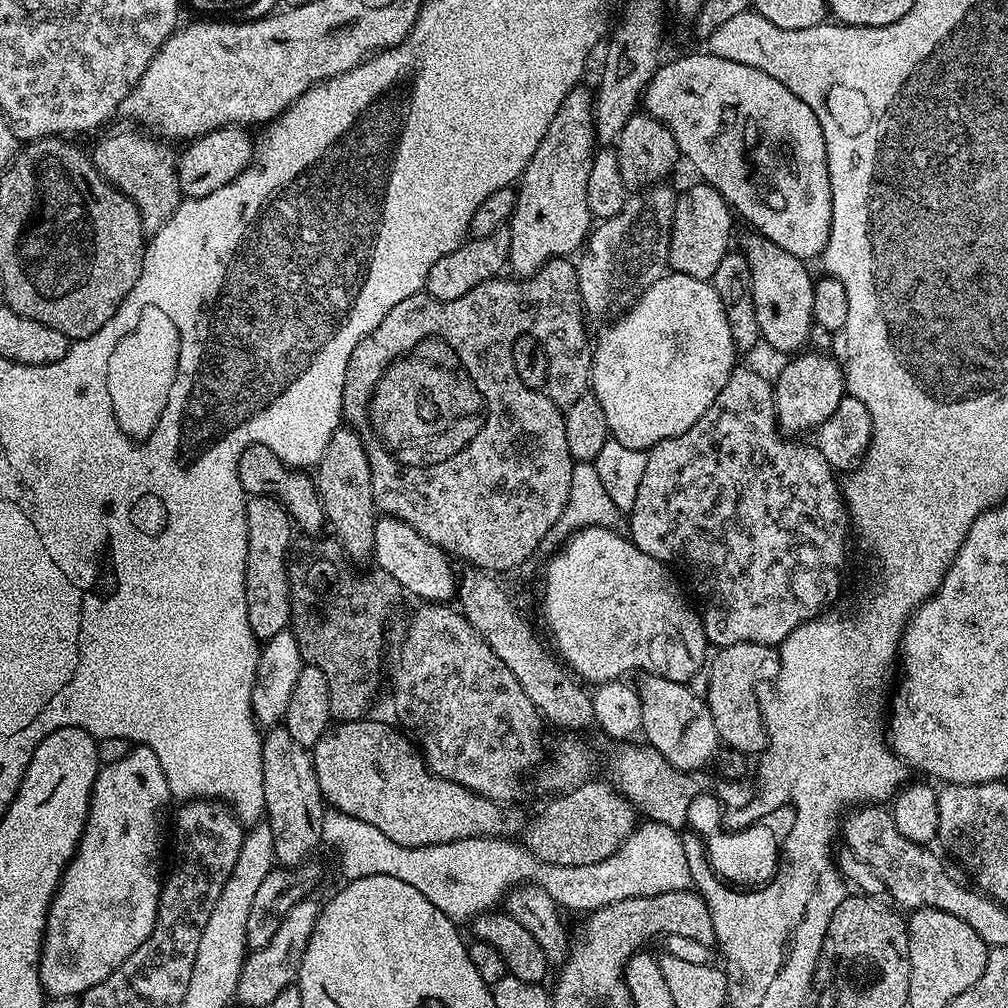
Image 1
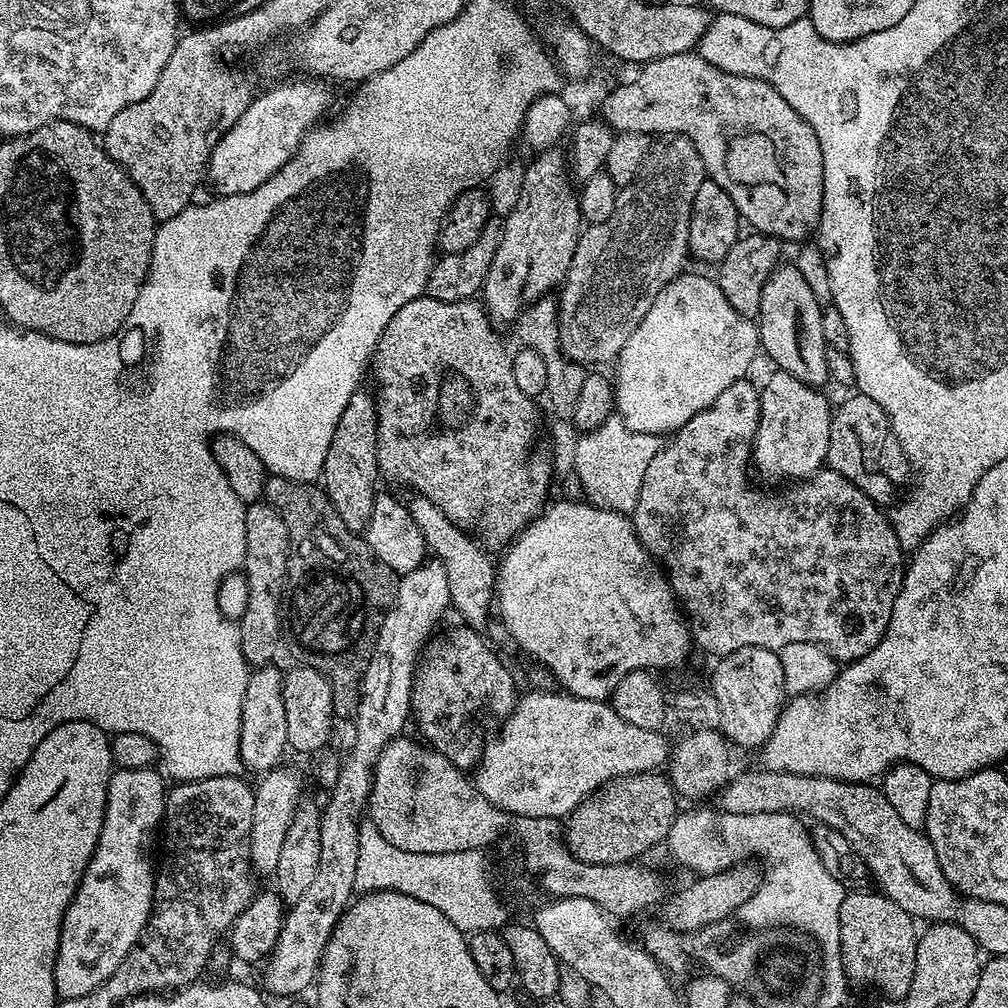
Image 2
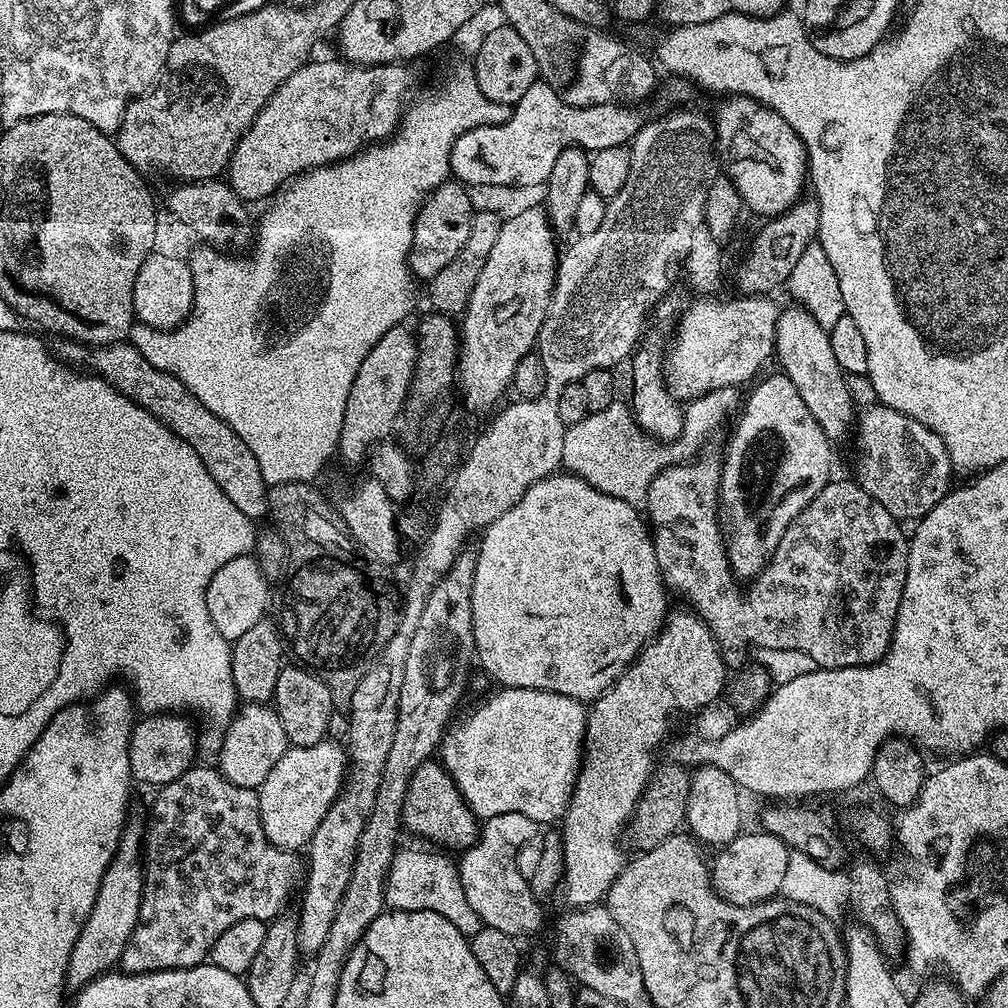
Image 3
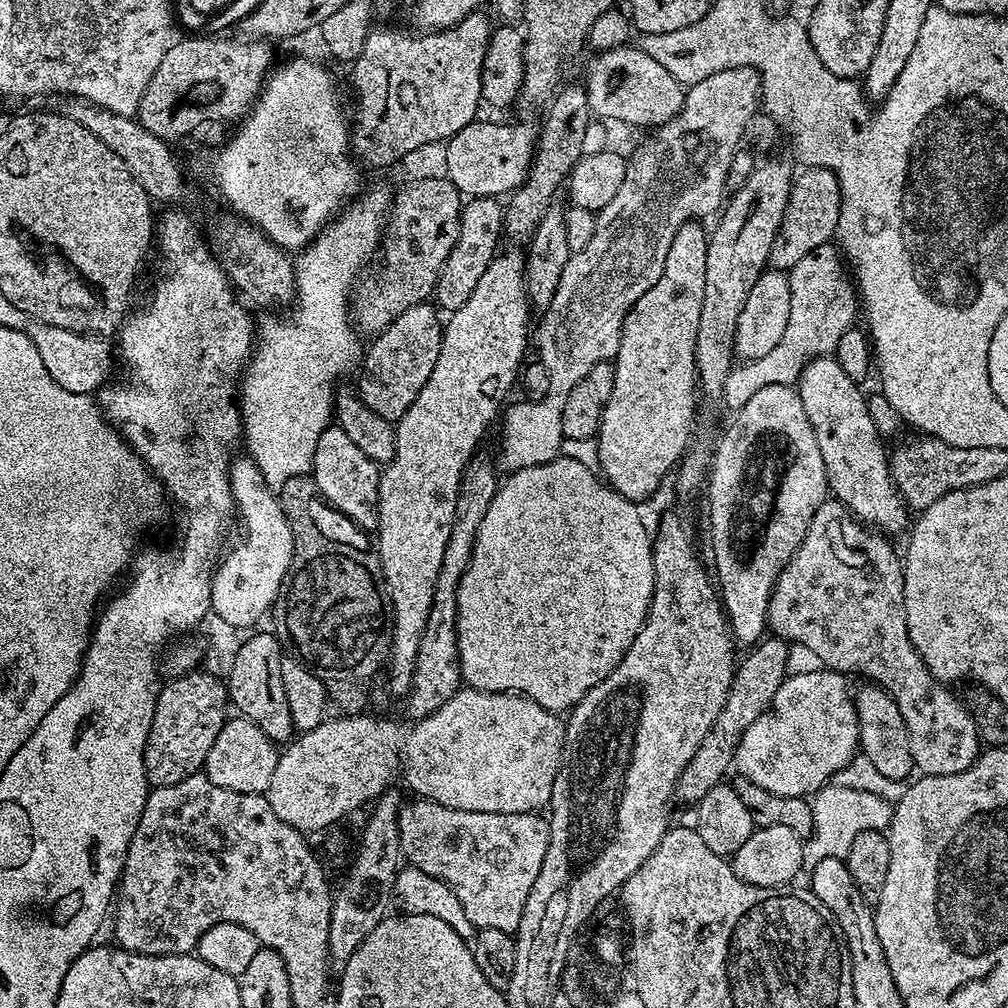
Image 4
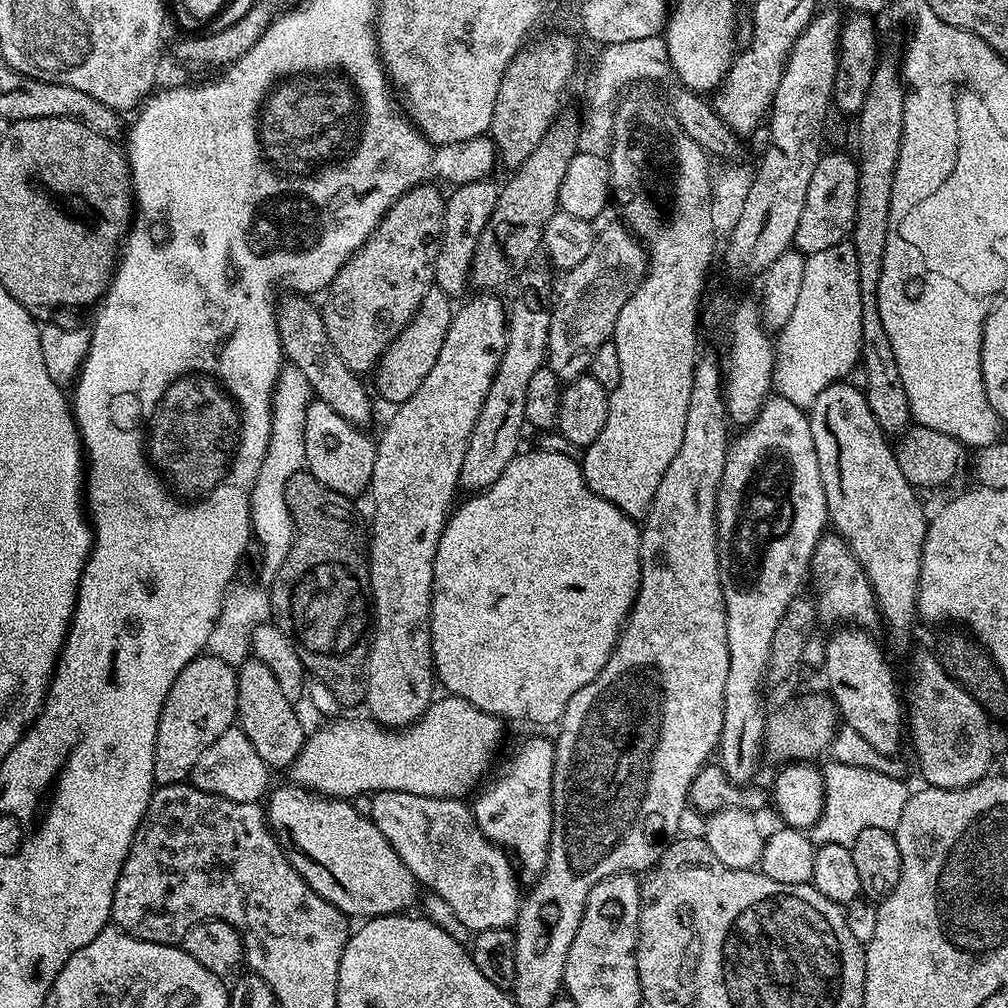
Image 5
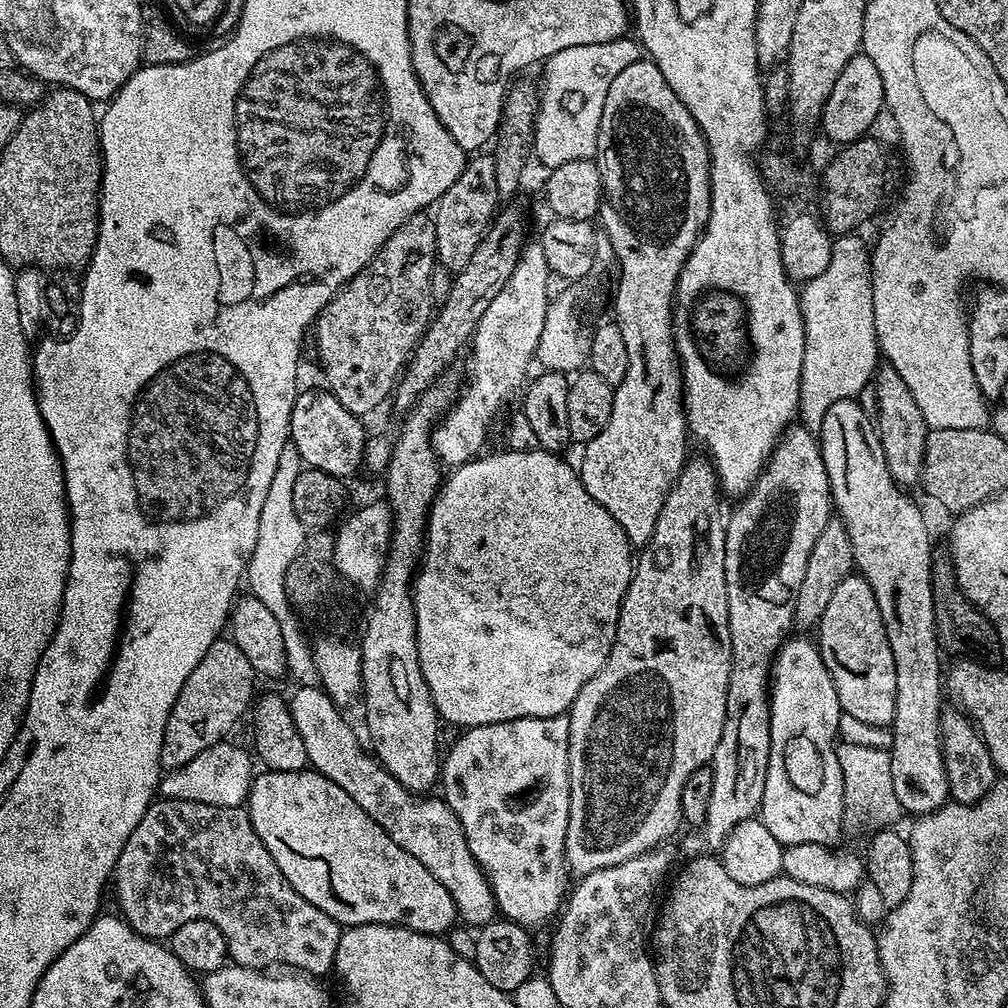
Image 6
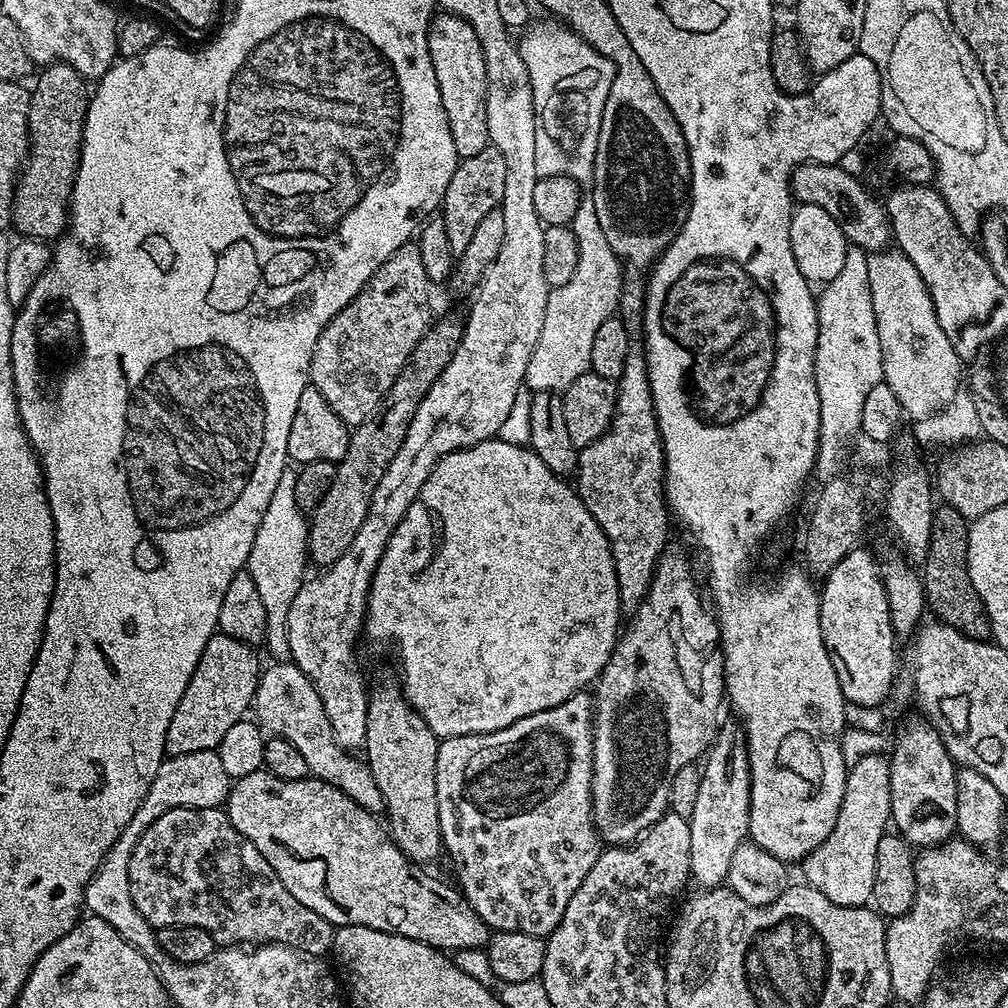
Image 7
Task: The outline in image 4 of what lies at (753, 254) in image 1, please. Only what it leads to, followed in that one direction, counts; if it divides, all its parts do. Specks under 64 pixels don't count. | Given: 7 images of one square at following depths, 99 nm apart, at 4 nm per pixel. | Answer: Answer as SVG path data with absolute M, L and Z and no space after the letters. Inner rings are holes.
M817 356L802 370L798 391L802 406L806 406L806 418L814 426L818 450L822 450L829 493L873 529L884 534L903 533L910 524L910 509L892 480L890 452L874 428L867 410L868 396L860 393L861 385L855 384L832 356Z

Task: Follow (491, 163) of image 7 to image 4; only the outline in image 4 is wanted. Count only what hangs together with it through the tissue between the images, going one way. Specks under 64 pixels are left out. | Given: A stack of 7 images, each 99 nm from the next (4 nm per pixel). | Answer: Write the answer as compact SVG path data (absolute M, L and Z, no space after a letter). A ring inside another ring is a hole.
M473 196L461 207L458 242L454 242L454 250L450 250L438 274L434 293L435 303L445 313L456 312L458 306L464 305L470 299L470 294L474 294L474 289L482 279L486 266L490 266L492 259L497 256L501 247L500 236L505 235L504 211L505 205L494 196Z

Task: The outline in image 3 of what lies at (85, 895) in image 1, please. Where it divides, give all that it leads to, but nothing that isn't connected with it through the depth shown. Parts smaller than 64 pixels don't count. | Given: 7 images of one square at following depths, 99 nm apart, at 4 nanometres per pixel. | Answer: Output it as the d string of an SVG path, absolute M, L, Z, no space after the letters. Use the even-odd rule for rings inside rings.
M135 818L129 819L120 836L120 844L116 848L114 858L102 878L102 886L98 886L98 898L94 908L90 910L88 921L78 934L78 942L70 950L68 975L66 984L69 989L79 990L91 980L115 969L120 962L122 950L126 950L126 942L138 922L138 910L142 902L142 886L144 885L144 834L146 828Z

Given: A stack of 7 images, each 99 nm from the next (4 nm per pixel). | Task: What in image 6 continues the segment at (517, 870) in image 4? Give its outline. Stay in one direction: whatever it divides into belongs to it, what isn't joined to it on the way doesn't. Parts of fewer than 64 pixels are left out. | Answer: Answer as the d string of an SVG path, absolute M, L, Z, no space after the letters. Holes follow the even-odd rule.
M297 687L295 691L288 700L288 709L294 718L294 726L298 726L298 734L302 734L302 746L306 746L309 765L342 786L342 790L346 790L346 794L350 794L350 798L354 798L354 802L358 802L358 806L362 806L362 810L366 810L366 814L370 814L370 818L374 818L374 822L378 822L378 826L382 826L382 830L386 830L386 834L390 834L390 838L394 838L394 842L398 842L402 850L414 854L414 858L418 858L418 862L422 862L422 866L426 866L426 870L430 870L430 874L434 874L434 878L438 878L438 882L442 882L442 886L450 890L450 898L454 898L459 919L465 925L483 926L497 919L496 899L490 882L478 866L474 854L470 854L470 846L466 842L462 826L448 803L443 798L436 797L435 800L435 795L432 794L414 794L406 790L402 782L395 780L379 760L369 755L366 748L364 753L355 730L344 721L345 713L337 708L336 703L321 687Z

